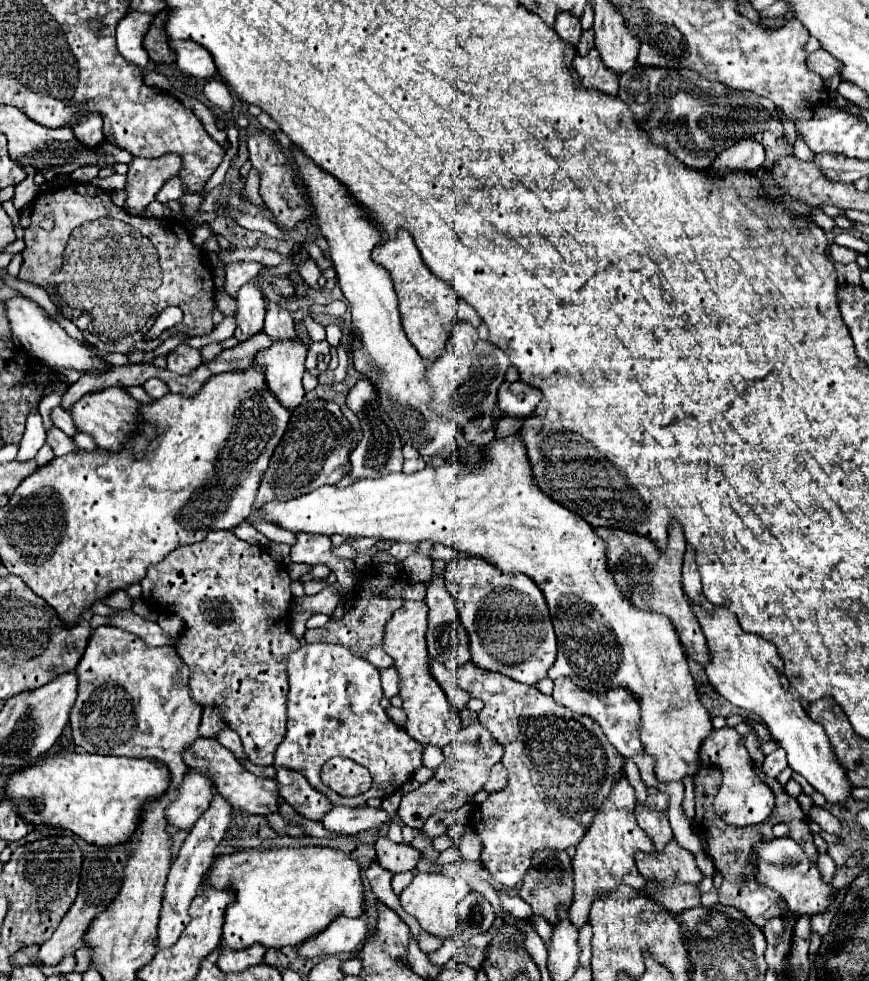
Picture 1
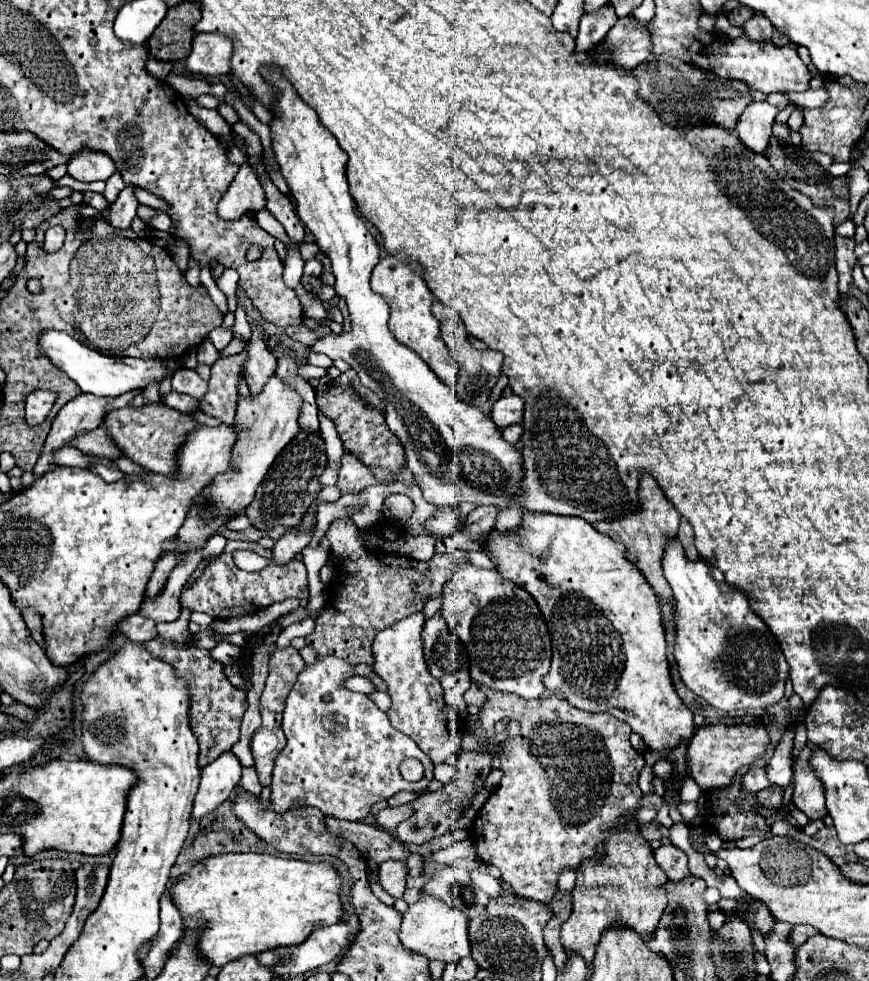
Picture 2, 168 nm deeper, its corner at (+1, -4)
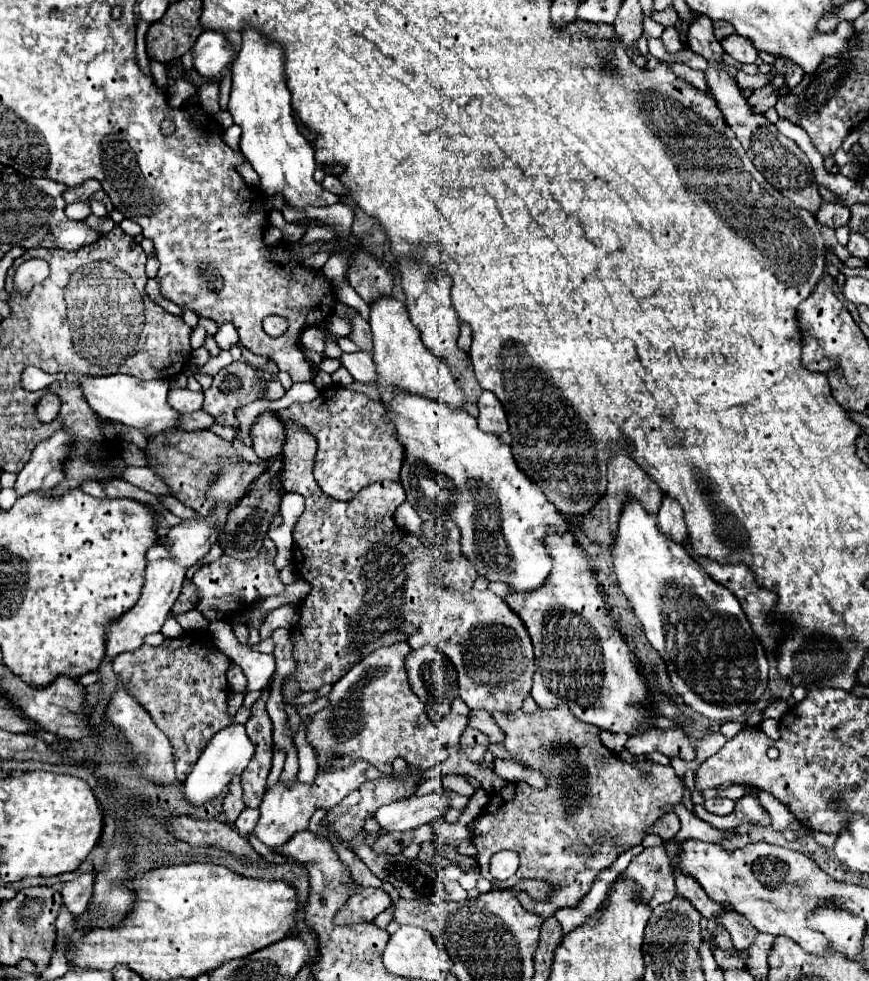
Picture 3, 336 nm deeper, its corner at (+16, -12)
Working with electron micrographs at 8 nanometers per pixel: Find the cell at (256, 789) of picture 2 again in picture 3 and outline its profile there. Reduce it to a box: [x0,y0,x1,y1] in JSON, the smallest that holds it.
[234,807,258,837]

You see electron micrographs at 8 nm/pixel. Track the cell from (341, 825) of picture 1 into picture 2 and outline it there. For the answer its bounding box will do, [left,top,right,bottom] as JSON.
[377,803,413,831]

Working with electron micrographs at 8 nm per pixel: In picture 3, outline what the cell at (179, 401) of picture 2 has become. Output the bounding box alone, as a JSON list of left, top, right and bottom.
[178,411,216,431]

